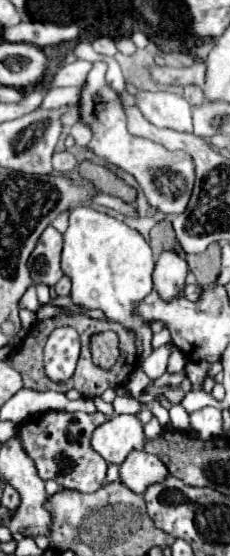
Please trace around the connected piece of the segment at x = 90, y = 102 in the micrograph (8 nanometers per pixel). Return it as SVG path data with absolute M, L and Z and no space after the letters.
M96 61L94 67L90 69L88 73L88 79L86 79L86 85L82 87L82 95L80 95L80 105L82 105L82 119L92 127L92 141L88 143L88 149L92 149L98 157L104 157L110 165L116 165L128 173L132 173L136 177L136 181L140 183L140 187L144 189L144 195L148 199L150 205L154 205L156 209L168 213L168 215L178 215L178 213L184 213L188 201L190 201L190 195L192 195L192 187L194 187L194 181L196 181L196 169L194 169L194 163L192 163L192 157L186 155L184 151L168 151L166 147L160 147L158 143L152 143L148 139L142 139L142 137L134 137L128 133L126 129L126 115L124 115L124 109L122 109L122 101L118 97L118 93L114 93L106 81L104 81L104 75L106 75L106 69L108 65L104 61Z

